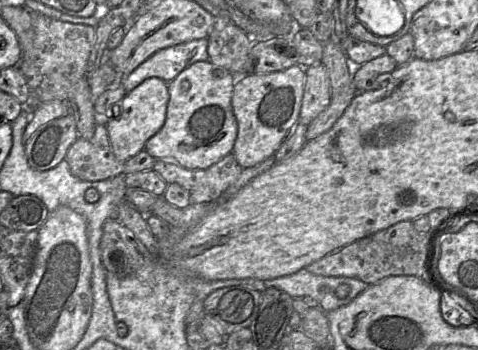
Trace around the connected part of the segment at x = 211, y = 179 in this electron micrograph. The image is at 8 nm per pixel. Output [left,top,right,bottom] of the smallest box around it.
[152,153,242,204]

